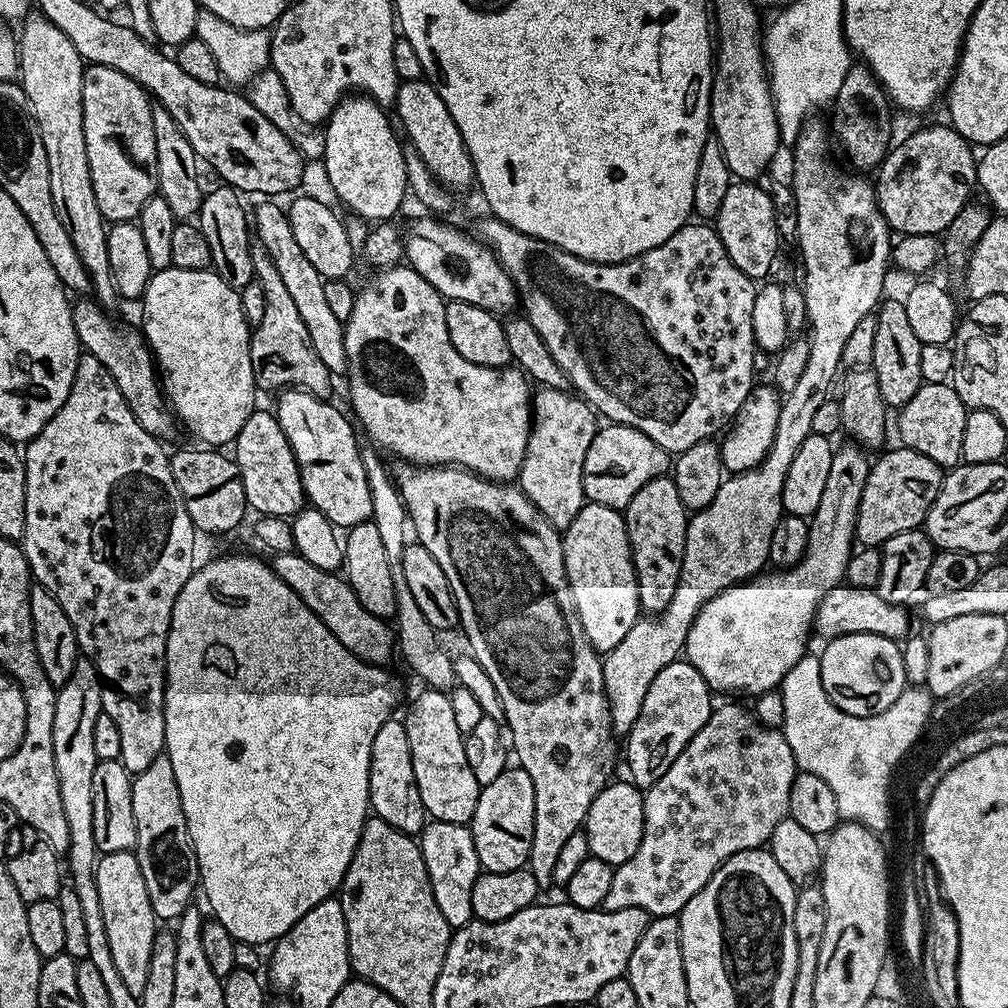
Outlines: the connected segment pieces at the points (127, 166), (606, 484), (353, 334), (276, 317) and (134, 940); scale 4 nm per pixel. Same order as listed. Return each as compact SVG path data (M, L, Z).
M88 64L85 67L84 81L82 82L82 126L86 134L86 158L90 162L90 178L94 182L94 198L98 198L98 210L104 215L105 221L135 221L139 217L142 206L146 206L146 202L151 196L157 195L154 127L151 121L152 105L153 101L150 99L148 93L141 88L138 82L134 82L126 74L122 74L110 66L102 66L101 64Z
M605 423L597 431L590 450L586 450L584 463L584 499L593 504L610 506L617 510L628 507L628 503L654 478L665 475L670 468L670 454L658 442L646 438L638 430L625 424Z
M397 266L397 267L394 267L394 268L386 268L386 269L383 269L383 270L380 270L380 271L377 271L377 272L376 272L376 273L375 273L375 275L373 275L373 276L376 276L376 277L374 277L374 278L373 278L373 280L372 280L372 281L370 281L370 282L369 282L369 284L368 284L368 285L366 285L366 286L365 286L365 288L364 288L364 289L362 289L362 290L361 290L361 289L359 289L359 291L357 291L357 292L356 292L356 301L355 301L355 302L354 302L354 310L350 310L350 318L349 318L349 319L348 319L348 320L346 320L346 321L344 321L344 341L345 341L345 342L346 342L346 362L347 362L347 363L348 363L348 370L347 370L347 373L346 373L346 379L348 379L348 396L349 396L349 398L350 398L350 399L352 399L352 408L353 408L353 410L354 410L354 411L356 411L356 416L357 416L357 417L356 417L356 416L355 416L355 419L356 419L356 420L357 420L357 421L358 421L358 424L359 424L359 420L358 420L358 419L360 419L360 424L361 424L361 425L360 425L360 424L359 424L359 427L360 427L360 428L361 428L361 429L362 429L362 432L363 432L363 428L362 428L362 427L364 427L364 432L365 432L365 434L366 434L366 435L368 435L368 436L369 436L369 438L370 438L370 439L372 439L372 440L373 440L373 441L372 441L372 440L369 440L369 441L371 441L371 443L372 443L372 444L373 444L373 445L375 445L375 447L376 447L376 448L377 448L377 449L379 449L379 451L380 451L380 452L381 452L381 453L384 453L384 454L387 454L387 452L389 452L389 454L390 454L390 455L392 455L392 456L397 456L397 457L396 457L396 458L395 458L395 459L396 459L396 460L397 460L397 461L400 461L400 462L415 462L415 463L417 463L417 464L419 464L419 465L421 465L421 466L459 466L459 467L461 467L461 468L466 468L466 469L468 469L468 471L469 471L469 472L474 472L474 473L476 473L476 475L477 475L477 476L483 476L483 477L484 477L484 479L486 479L486 480L494 480L494 481L497 481L497 482L512 482L512 481L515 481L515 480L516 480L516 479L517 479L517 477L519 477L519 475L520 475L520 467L521 467L521 466L522 466L522 462L523 462L523 461L524 461L524 455L525 455L525 454L526 454L526 446L527 446L527 445L528 445L528 435L529 435L529 434L530 434L530 430L531 430L531 429L532 429L532 401L531 401L531 399L530 399L530 381L529 381L529 379L528 379L528 377L527 377L527 376L525 376L525 375L524 375L524 373L523 373L523 372L521 372L521 371L520 371L520 369L519 369L519 368L517 368L517 367L515 367L515 366L505 366L505 367L502 367L502 368L491 368L491 367L490 367L490 366L478 366L478 365L477 365L477 364L475 364L475 363L474 363L474 362L466 362L466 358L462 358L462 354L458 354L458 350L454 350L454 342L450 342L450 330L446 330L446 310L445 310L445 309L444 309L444 305L445 305L445 303L446 303L446 301L445 301L445 299L444 299L444 297L443 297L443 296L441 296L441 295L440 295L440 292L439 292L439 291L438 291L438 290L434 290L434 286L430 286L430 282L426 282L426 278L422 278L422 274L418 274L418 273L417 273L417 272L415 272L415 271L414 271L414 269L412 269L412 267L410 267L410 266Z
M259 242L252 246L252 274L259 280L262 294L266 294L266 314L262 314L262 322L250 332L250 358L257 389L261 393L276 394L286 388L300 388L315 396L327 397L332 388L333 373L328 372L322 358L318 358L295 302L286 291L273 260Z
M135 851L103 853L96 862L96 885L114 966L126 990L139 998L150 975L150 950L154 950L158 921L150 906L146 878L142 878L142 866L138 866Z

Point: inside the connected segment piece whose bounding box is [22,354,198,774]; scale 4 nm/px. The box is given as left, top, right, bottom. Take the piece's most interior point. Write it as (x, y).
(107, 532)

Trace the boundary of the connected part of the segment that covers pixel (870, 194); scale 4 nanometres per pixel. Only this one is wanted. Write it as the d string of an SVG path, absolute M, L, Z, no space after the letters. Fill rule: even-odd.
M809 118L804 121L802 130L798 134L796 143L791 145L790 152L796 161L792 164L792 192L796 195L796 240L800 243L800 260L804 263L804 284L802 283L802 291L806 298L806 314L808 315L808 323L806 325L806 339L810 346L810 358L806 358L806 367L802 370L802 375L798 378L798 382L794 385L794 390L783 393L780 402L780 413L778 414L778 430L774 430L773 444L769 448L769 452L762 458L760 464L748 469L745 472L738 472L729 475L718 486L718 494L714 494L714 502L710 502L710 506L701 508L691 513L688 529L686 530L686 542L684 543L684 553L682 554L682 570L678 578L678 586L674 590L674 598L670 598L670 606L666 606L666 610L659 614L648 614L637 620L634 626L630 626L630 634L626 634L626 638L622 638L622 642L618 642L618 646L614 646L614 650L610 650L603 657L604 661L604 689L606 690L606 698L608 699L608 709L612 715L612 731L616 734L627 734L634 726L634 722L638 718L638 710L642 710L642 702L646 699L646 690L650 690L650 682L654 682L654 678L658 678L658 670L662 670L666 666L670 666L670 662L674 662L684 651L684 643L690 634L690 626L694 622L694 618L698 614L698 610L702 610L702 606L706 606L706 602L710 598L714 598L722 590L726 590L731 584L741 583L749 578L755 577L757 574L765 571L768 564L768 555L770 554L770 534L774 534L774 526L778 526L780 517L785 515L784 503L782 502L782 490L786 486L786 473L790 471L790 466L794 463L794 454L798 454L798 446L802 446L802 442L806 442L806 438L812 435L812 427L814 426L814 414L822 407L822 402L826 402L830 398L828 392L832 388L832 383L841 375L842 361L844 359L844 347L846 341L850 339L850 334L854 334L854 326L858 326L858 322L862 322L862 318L873 315L874 309L881 303L884 292L884 279L888 276L888 268L890 269L890 261L892 258L892 246L894 243L893 233L890 231L887 222L876 204L876 189L871 179L863 180L863 175L852 174L856 176L847 176L844 172L839 172L834 165L828 161L828 140L830 144L830 132L820 118Z

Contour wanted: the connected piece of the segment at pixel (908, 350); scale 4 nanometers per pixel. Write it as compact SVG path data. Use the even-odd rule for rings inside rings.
M885 299L875 309L876 325L874 326L874 358L871 370L878 378L878 390L889 409L903 408L914 394L918 394L922 383L922 344L918 334L910 327L903 299Z

